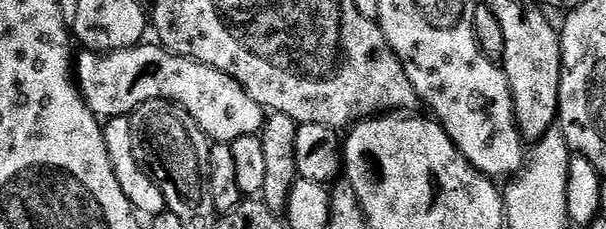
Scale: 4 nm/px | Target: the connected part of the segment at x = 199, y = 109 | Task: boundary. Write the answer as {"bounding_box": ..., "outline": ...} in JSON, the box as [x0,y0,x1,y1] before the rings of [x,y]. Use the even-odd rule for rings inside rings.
{"bounding_box":[74,44,266,144],"outline":[[[141,44],[138,46],[131,46],[129,50],[118,50],[114,54],[105,54],[103,56],[95,52],[84,52],[81,53],[81,58],[79,55],[78,61],[75,63],[74,72],[78,77],[78,85],[80,87],[81,93],[84,95],[84,102],[92,109],[93,114],[101,120],[107,120],[110,118],[122,118],[128,115],[131,115],[133,110],[137,110],[139,106],[145,105],[149,102],[160,102],[165,100],[164,98],[169,98],[172,102],[177,102],[182,109],[185,110],[187,117],[191,121],[198,124],[198,128],[203,132],[205,138],[211,140],[216,144],[236,144],[236,141],[239,138],[248,138],[251,136],[259,135],[260,131],[264,128],[264,122],[266,119],[266,111],[263,106],[260,106],[256,103],[253,98],[245,92],[245,90],[238,85],[236,81],[233,80],[230,76],[226,76],[226,72],[222,72],[218,68],[213,66],[207,66],[201,62],[195,62],[193,58],[184,58],[181,54],[172,54],[169,50],[164,49],[163,46],[159,44],[153,44],[153,46],[148,46],[149,44]]]}

